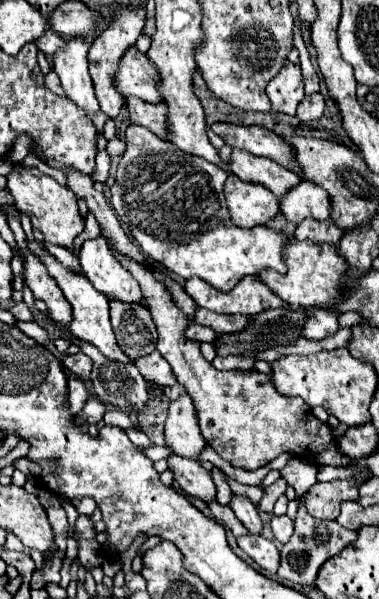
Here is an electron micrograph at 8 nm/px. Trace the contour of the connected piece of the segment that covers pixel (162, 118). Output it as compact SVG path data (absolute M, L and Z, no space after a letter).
M126 98L128 104L128 112L130 112L130 122L140 124L144 128L148 128L150 132L154 132L160 138L168 138L168 106L166 104L144 104L142 100L136 98Z

